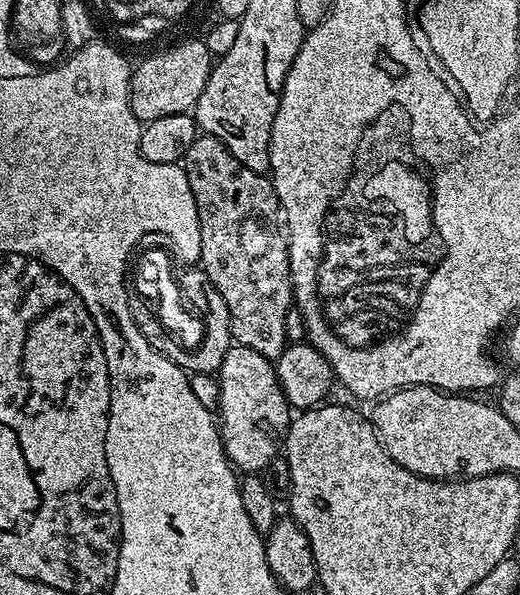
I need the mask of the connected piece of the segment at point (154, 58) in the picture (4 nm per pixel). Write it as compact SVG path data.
M183 40L170 50L161 50L132 67L129 76L129 103L137 121L144 124L159 116L188 114L196 107L209 79L211 55L204 41Z

